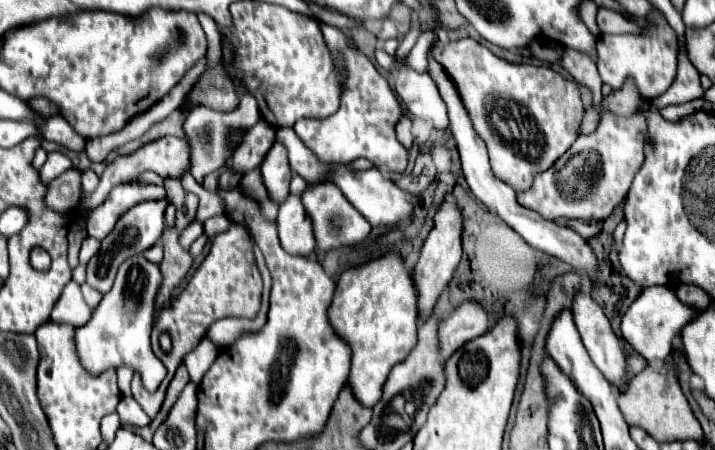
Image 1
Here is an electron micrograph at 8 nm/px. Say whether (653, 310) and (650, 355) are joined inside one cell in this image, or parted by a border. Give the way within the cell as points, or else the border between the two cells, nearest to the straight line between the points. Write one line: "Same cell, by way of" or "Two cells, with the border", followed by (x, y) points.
Same cell, by way of (655, 333)

